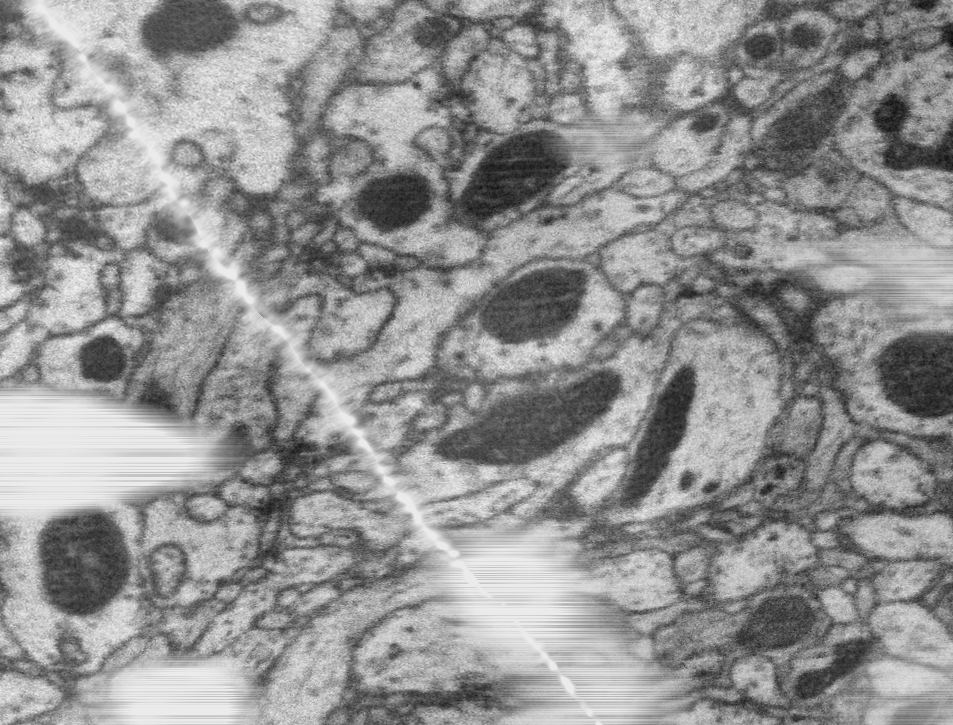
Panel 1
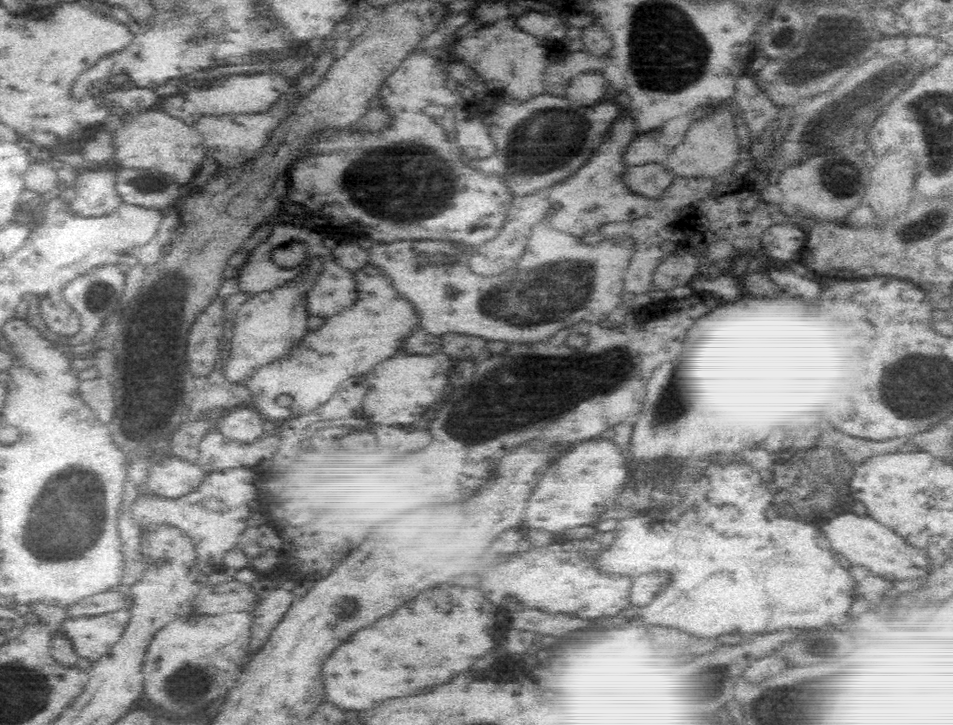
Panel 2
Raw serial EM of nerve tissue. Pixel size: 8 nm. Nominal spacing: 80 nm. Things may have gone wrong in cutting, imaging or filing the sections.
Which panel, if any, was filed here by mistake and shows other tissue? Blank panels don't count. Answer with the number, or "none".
none

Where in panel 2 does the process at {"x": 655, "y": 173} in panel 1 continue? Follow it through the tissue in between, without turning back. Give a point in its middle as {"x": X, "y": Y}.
{"x": 649, "y": 180}

